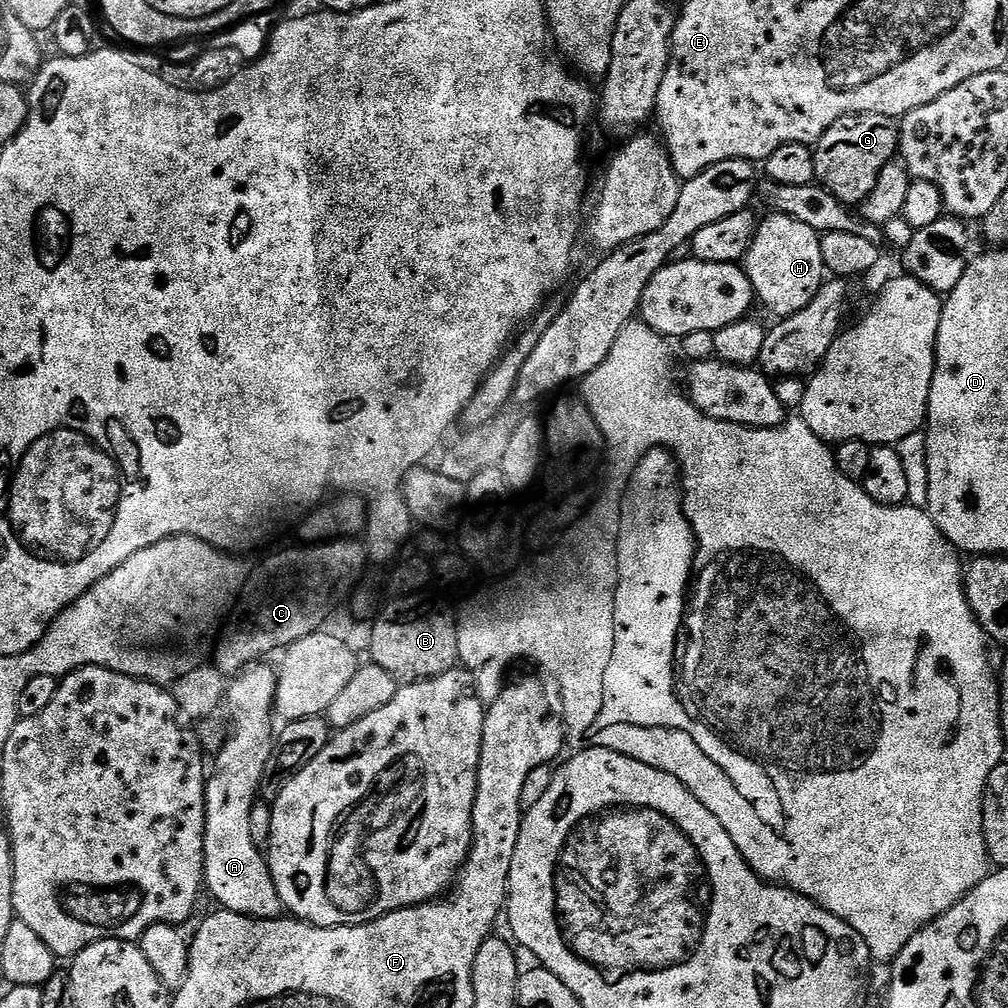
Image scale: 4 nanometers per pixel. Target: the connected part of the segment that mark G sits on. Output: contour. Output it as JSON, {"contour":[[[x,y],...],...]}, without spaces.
{"contour":[[[860,112],[857,116],[843,116],[822,134],[822,138],[814,145],[814,166],[816,167],[816,180],[838,202],[849,206],[859,206],[874,190],[878,182],[878,174],[882,174],[882,166],[886,166],[897,155],[900,147],[900,129],[897,121],[891,116],[874,114],[873,112]]]}

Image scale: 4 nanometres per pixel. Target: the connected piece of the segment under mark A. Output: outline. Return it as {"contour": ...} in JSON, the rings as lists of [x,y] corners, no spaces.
{"contour":[[[257,662],[248,665],[243,672],[231,677],[228,686],[228,695],[226,697],[226,712],[232,715],[232,733],[228,736],[228,741],[220,748],[220,753],[216,756],[216,765],[211,765],[210,775],[206,780],[206,787],[204,789],[204,882],[206,885],[206,892],[217,900],[219,907],[226,912],[233,912],[234,914],[242,914],[248,916],[251,920],[279,920],[285,915],[286,909],[282,898],[278,894],[278,890],[274,886],[274,878],[268,869],[268,862],[265,853],[258,847],[254,846],[254,838],[250,838],[250,810],[258,802],[260,795],[260,783],[262,782],[262,774],[264,767],[270,757],[272,757],[272,746],[274,743],[274,728],[272,732],[272,720],[274,721],[274,705],[276,703],[276,677],[278,675],[277,669],[268,665],[268,662]]]}

